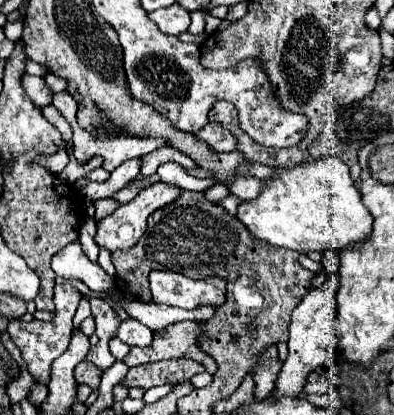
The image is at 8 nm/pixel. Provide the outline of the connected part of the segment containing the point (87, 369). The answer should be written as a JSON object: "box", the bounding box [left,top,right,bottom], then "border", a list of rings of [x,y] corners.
{"box":[76,362,102,390],"border":[[[82,362],[80,366],[76,366],[76,382],[78,384],[88,384],[92,390],[98,390],[100,386],[100,376],[102,372],[96,370],[92,364]]]}

